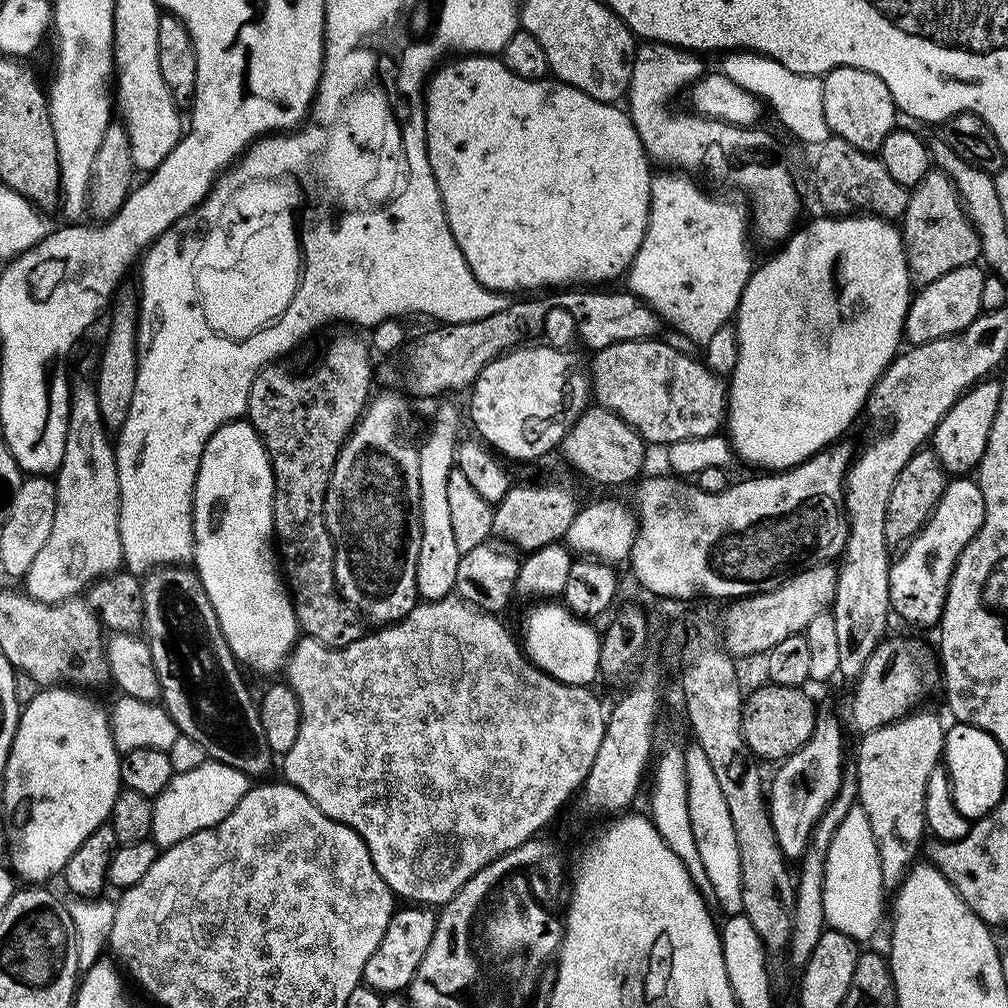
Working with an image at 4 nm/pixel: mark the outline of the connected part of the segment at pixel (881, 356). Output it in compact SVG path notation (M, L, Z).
M849 214L847 216L825 215L824 220L812 220L808 225L797 227L787 240L783 241L777 256L772 256L764 265L757 267L746 282L746 290L736 308L734 327L738 334L738 362L727 381L728 410L726 413L726 436L732 450L740 460L753 464L756 470L787 470L796 464L815 456L817 452L839 441L840 436L852 424L856 415L865 411L868 395L878 378L901 351L904 336L904 319L914 295L914 285L908 276L908 259L904 253L904 237L893 221L883 220L871 214Z

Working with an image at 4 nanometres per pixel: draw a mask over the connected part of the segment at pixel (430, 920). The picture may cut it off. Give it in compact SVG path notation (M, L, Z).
M428 906L404 907L408 908L393 911L386 934L382 934L382 942L378 942L378 950L370 954L364 967L363 987L381 994L400 994L407 989L414 974L418 974L418 966L422 966L422 958L426 958L430 938L434 938L437 913Z

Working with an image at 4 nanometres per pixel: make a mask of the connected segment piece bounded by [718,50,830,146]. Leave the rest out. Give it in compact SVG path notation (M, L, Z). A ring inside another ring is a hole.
M733 50L719 57L718 70L730 78L742 90L750 90L765 105L776 111L776 116L804 144L819 146L828 141L830 135L826 126L826 113L822 111L823 79L818 76L798 74L794 70L786 70L782 62L772 60L769 56L761 56L758 52Z

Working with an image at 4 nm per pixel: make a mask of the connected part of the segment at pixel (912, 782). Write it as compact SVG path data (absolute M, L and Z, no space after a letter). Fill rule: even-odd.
M913 710L900 720L863 733L856 752L858 807L866 810L866 818L870 818L882 882L888 890L900 887L921 855L926 839L926 778L930 778L930 770L941 763L944 754L946 724L934 713L920 711Z

